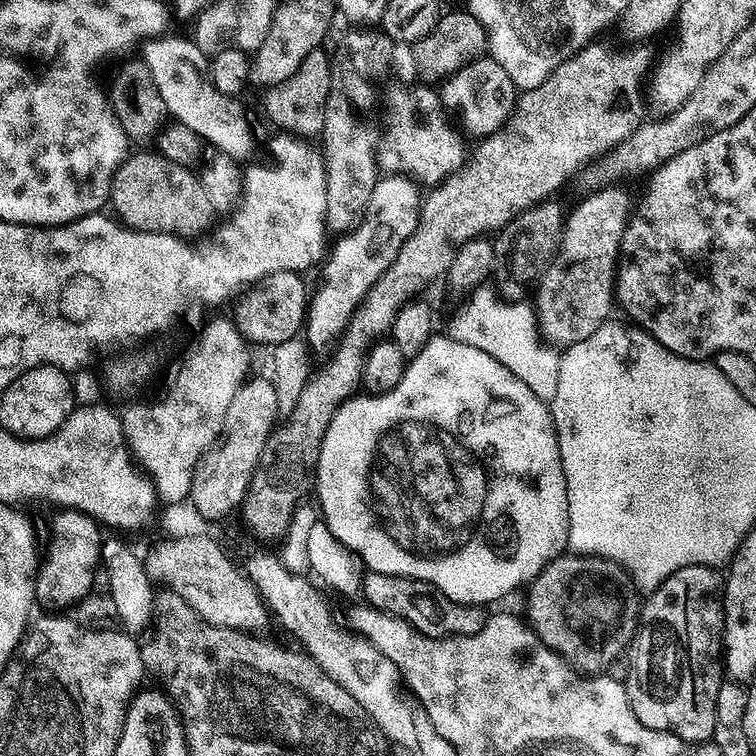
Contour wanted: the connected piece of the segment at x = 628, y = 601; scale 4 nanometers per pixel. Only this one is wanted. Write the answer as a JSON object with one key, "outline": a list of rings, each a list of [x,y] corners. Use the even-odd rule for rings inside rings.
{"outline":[[[579,554],[567,555],[557,555],[549,560],[527,585],[528,618],[526,617],[526,620],[543,647],[555,652],[569,668],[584,674],[589,671],[588,656],[592,660],[607,658],[608,651],[612,648],[608,636],[620,640],[628,631],[629,635],[637,627],[638,600],[636,604],[635,591],[615,592],[614,589],[608,588],[608,579],[618,572],[617,565],[599,558],[589,558]]]}

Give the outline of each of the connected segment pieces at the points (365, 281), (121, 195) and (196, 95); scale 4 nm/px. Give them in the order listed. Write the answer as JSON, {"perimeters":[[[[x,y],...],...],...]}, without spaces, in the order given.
{"perimeters":[[[[391,173],[379,177],[370,197],[365,202],[355,224],[340,237],[336,249],[321,265],[320,289],[308,304],[308,325],[304,328],[303,339],[307,347],[324,348],[341,335],[364,293],[372,287],[381,275],[386,257],[409,236],[414,228],[419,206],[419,187],[411,177]]],[[[136,150],[125,156],[113,174],[106,199],[110,208],[112,204],[123,223],[133,230],[175,232],[186,238],[206,231],[206,218],[213,207],[201,177],[164,155],[144,151],[148,150]]],[[[154,36],[151,40],[143,41],[142,59],[150,70],[150,78],[162,96],[165,113],[175,123],[186,126],[194,135],[199,136],[205,145],[213,144],[221,148],[232,160],[247,161],[252,152],[252,128],[240,117],[239,112],[232,106],[225,93],[216,89],[211,79],[204,76],[192,63],[202,56],[199,49],[189,37]]]]}

